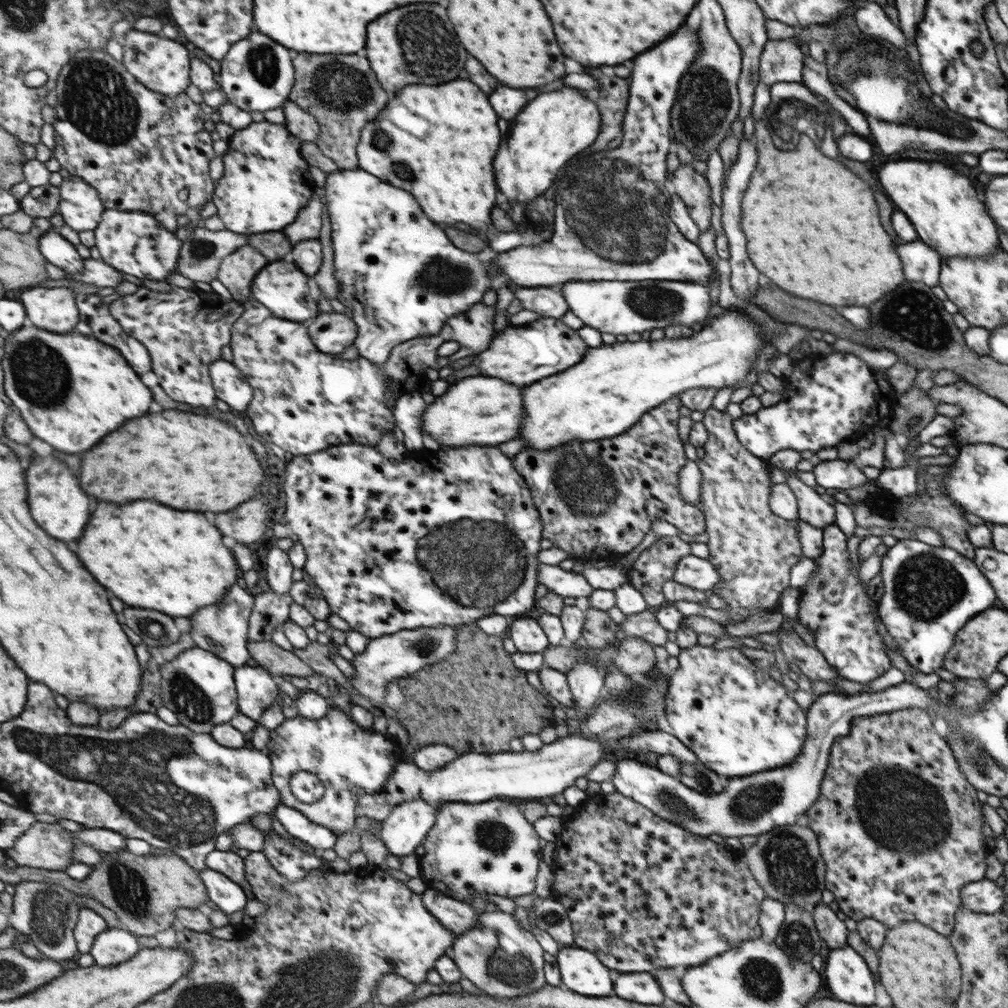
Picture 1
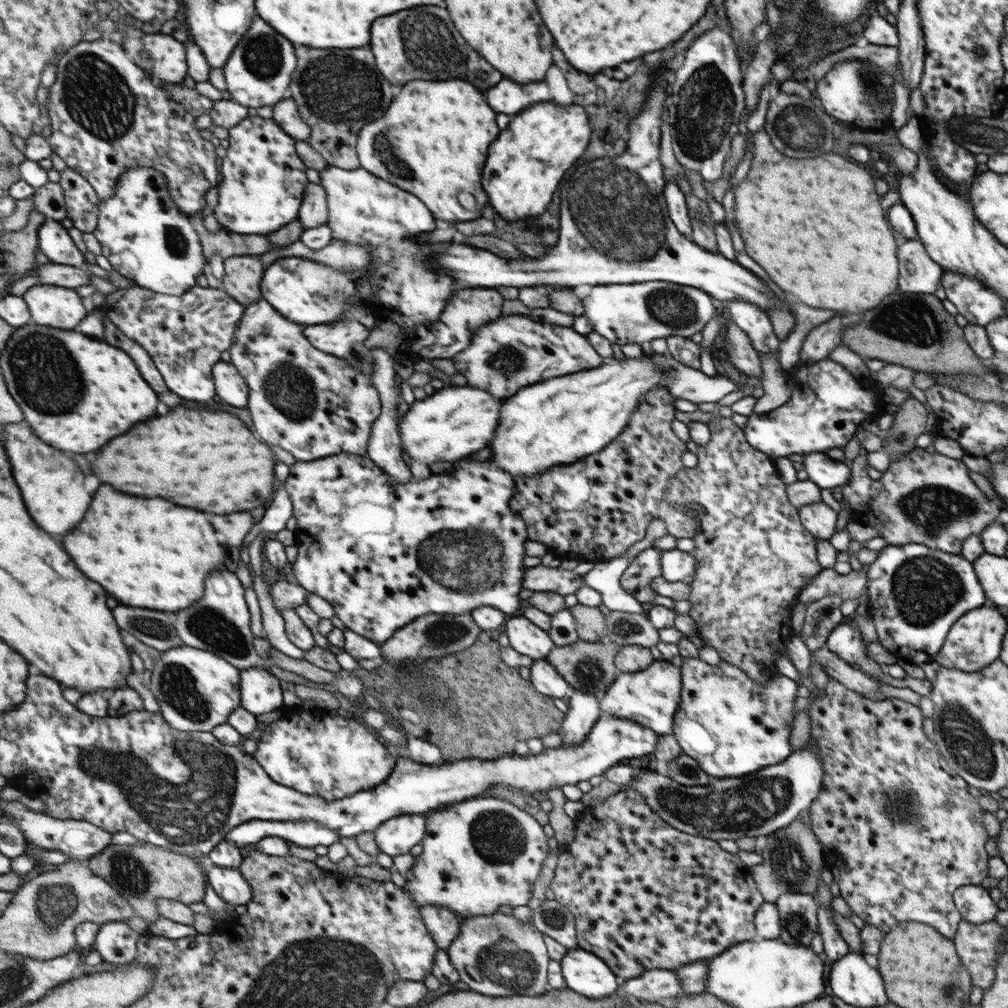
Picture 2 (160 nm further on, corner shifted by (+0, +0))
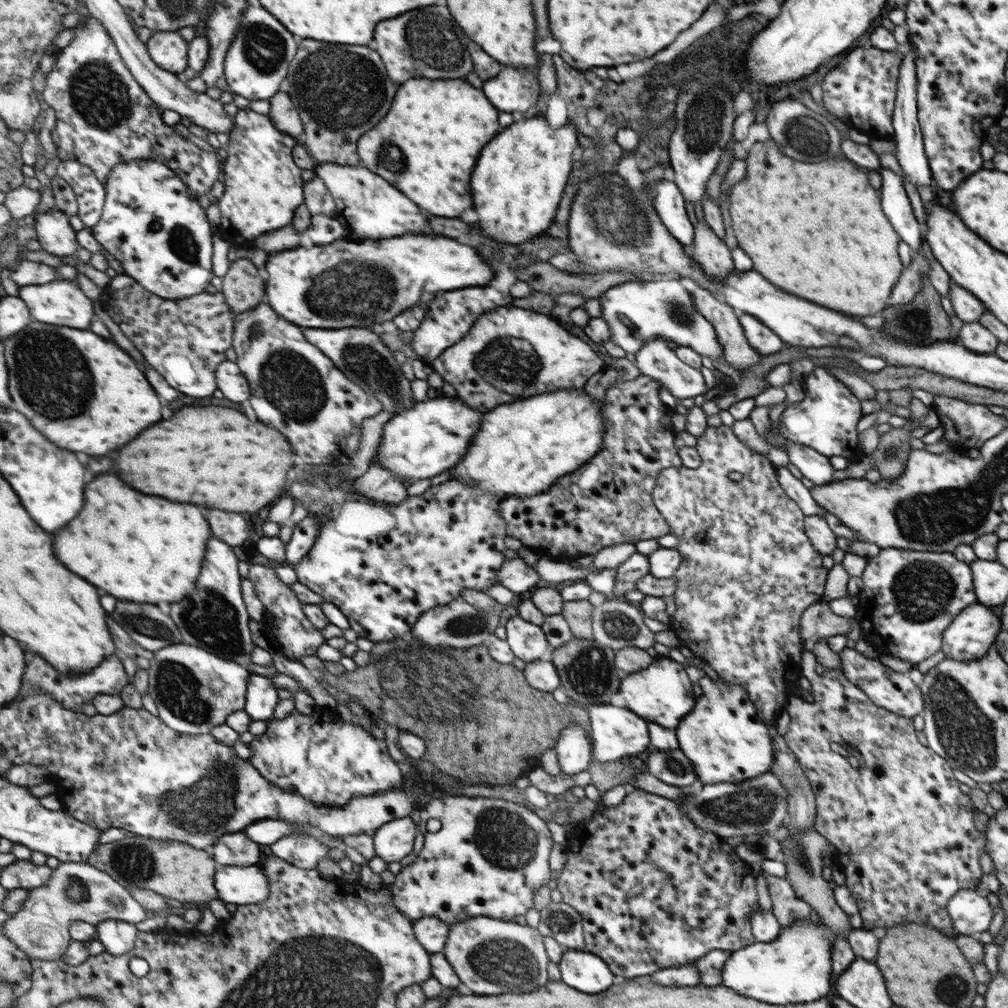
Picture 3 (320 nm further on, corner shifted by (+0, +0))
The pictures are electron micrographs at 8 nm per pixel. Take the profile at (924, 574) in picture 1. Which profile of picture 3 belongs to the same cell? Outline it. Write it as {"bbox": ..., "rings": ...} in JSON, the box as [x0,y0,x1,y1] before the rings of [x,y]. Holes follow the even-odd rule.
{"bbox":[860,549,977,667],"rings":[[[879,549],[877,555],[867,558],[861,578],[860,605],[872,632],[870,644],[882,657],[897,657],[907,660],[914,667],[942,647],[942,632],[951,619],[969,604],[977,602],[974,594],[973,572],[966,562],[961,562],[952,553],[939,551],[917,552],[916,550]]]}

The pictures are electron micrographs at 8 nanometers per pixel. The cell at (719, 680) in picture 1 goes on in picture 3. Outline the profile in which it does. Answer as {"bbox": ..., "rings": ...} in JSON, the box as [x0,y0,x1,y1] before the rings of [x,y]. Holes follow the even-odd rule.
{"bbox":[674,675,773,785],"rings":[[[705,675],[697,680],[697,685],[703,693],[696,696],[693,709],[674,728],[678,749],[691,760],[697,780],[703,785],[739,783],[767,773],[773,762],[771,732],[759,716],[757,708],[747,698],[746,691],[739,685],[723,683],[719,678],[716,683],[712,682]]]}

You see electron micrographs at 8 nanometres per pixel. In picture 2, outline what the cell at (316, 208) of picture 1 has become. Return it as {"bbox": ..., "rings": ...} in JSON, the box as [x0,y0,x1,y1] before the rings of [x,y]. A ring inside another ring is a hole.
{"bbox":[300,184,330,228],"rings":[[[310,184],[306,189],[302,208],[300,209],[300,219],[305,228],[319,228],[328,225],[330,217],[330,206],[328,205],[328,195],[325,188],[320,184]]]}

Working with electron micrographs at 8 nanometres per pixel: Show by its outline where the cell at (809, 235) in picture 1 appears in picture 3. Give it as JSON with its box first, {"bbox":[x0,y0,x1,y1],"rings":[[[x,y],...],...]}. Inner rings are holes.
{"bbox":[728,140,901,317],"rings":[[[771,140],[754,142],[748,150],[745,164],[747,165],[745,176],[731,187],[728,213],[737,246],[751,258],[753,270],[763,274],[763,278],[767,278],[767,282],[775,282],[775,286],[779,286],[781,290],[787,290],[789,294],[795,294],[799,298],[807,298],[809,302],[815,302],[819,306],[827,306],[829,310],[839,310],[843,314],[853,314],[853,316],[861,317],[881,312],[881,308],[885,306],[885,302],[889,298],[889,292],[891,292],[891,288],[897,282],[899,272],[901,272],[901,262],[897,258],[897,242],[899,242],[899,238],[893,232],[887,218],[883,216],[883,212],[879,208],[879,196],[869,186],[867,176],[861,170],[857,170],[855,164],[851,164],[847,160],[843,160],[843,162],[839,162],[839,160],[837,162],[817,162],[817,164],[797,162],[793,158],[783,156]]]}

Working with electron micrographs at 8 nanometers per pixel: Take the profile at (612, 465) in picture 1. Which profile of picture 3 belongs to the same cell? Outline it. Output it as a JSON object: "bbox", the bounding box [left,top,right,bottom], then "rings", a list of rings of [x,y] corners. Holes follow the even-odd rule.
{"bbox":[498,374,682,562],"rings":[[[641,374],[631,381],[619,381],[609,387],[602,398],[602,422],[606,434],[602,448],[574,472],[560,477],[547,492],[502,499],[498,514],[506,522],[507,536],[516,538],[539,555],[568,562],[581,555],[594,555],[604,546],[624,542],[634,544],[669,533],[666,519],[654,506],[653,488],[661,468],[682,468],[682,464],[673,446],[673,408],[659,400],[657,387],[655,379]]]}

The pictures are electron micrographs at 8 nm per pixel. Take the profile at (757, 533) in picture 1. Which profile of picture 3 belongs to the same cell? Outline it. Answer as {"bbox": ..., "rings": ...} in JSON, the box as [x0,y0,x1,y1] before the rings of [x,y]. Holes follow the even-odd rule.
{"bbox":[653,425,827,727],"rings":[[[717,425],[717,427],[706,427],[701,436],[696,438],[697,444],[694,447],[700,456],[700,465],[692,470],[682,469],[680,467],[669,467],[662,470],[658,474],[657,484],[653,488],[653,503],[658,509],[659,514],[666,519],[667,526],[670,527],[670,533],[676,537],[676,545],[674,549],[679,553],[680,563],[675,569],[672,578],[675,581],[675,588],[671,598],[675,604],[675,611],[669,617],[667,622],[668,630],[672,630],[678,639],[678,648],[686,649],[707,664],[717,673],[717,677],[723,683],[739,685],[747,693],[747,698],[751,700],[755,708],[758,710],[763,722],[770,727],[775,720],[775,716],[785,708],[787,702],[787,690],[795,686],[797,678],[799,678],[799,662],[801,662],[801,638],[798,631],[800,616],[803,611],[811,604],[817,603],[823,592],[823,584],[825,584],[825,576],[827,571],[821,566],[822,557],[813,547],[809,538],[805,538],[803,534],[803,526],[801,526],[801,518],[803,514],[799,512],[799,508],[793,504],[789,497],[783,494],[783,490],[779,488],[777,480],[775,480],[775,472],[769,464],[769,460],[765,460],[760,453],[751,452],[747,449],[733,434],[731,428],[725,425]],[[729,472],[739,472],[741,480],[731,482],[727,477]]]}

